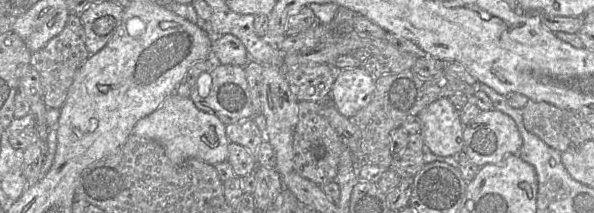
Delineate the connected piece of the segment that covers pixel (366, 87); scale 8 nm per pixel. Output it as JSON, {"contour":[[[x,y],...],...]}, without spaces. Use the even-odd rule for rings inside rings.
{"contour":[[[363,66],[341,69],[333,83],[330,99],[337,110],[353,118],[372,100],[375,91],[375,77]]]}

